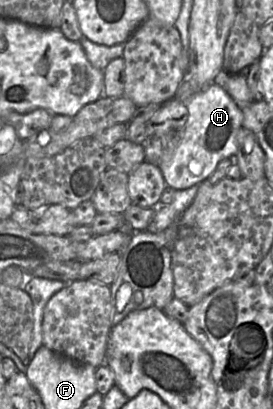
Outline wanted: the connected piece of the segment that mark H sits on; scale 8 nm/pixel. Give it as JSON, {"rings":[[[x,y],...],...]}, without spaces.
{"rings":[[[216,83],[209,84],[184,103],[188,108],[188,118],[183,138],[172,158],[159,165],[166,185],[175,190],[200,184],[207,180],[222,159],[234,158],[237,152],[237,133],[243,127],[244,119],[242,109]]]}

